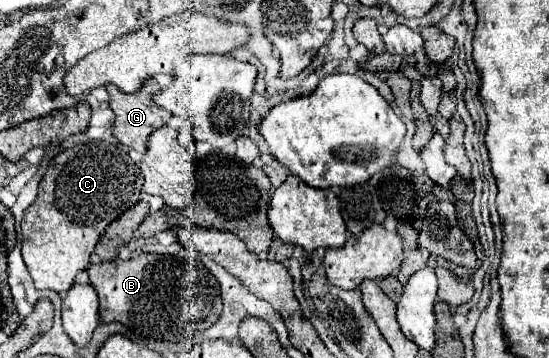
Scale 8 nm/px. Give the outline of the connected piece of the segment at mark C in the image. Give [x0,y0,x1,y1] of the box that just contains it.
[22,142,142,292]

